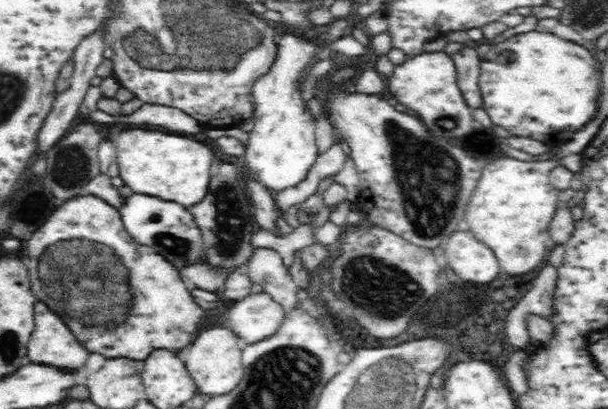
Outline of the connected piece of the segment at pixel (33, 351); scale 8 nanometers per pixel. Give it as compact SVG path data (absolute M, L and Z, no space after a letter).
M40 301L35 304L34 321L34 332L27 344L26 363L50 367L56 371L67 372L67 375L75 375L76 371L87 364L89 352L75 339L60 317L55 316L55 313Z

